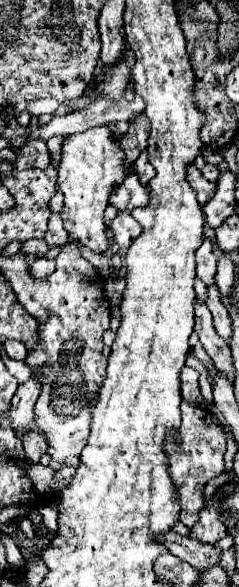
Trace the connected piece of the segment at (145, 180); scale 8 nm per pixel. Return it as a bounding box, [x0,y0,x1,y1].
[135,152,155,184]

